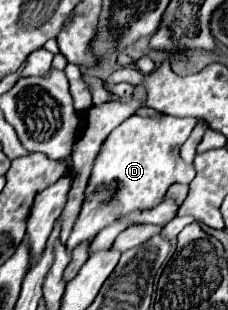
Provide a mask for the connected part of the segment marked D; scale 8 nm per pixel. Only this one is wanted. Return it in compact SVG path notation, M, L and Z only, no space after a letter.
M133 115L125 119L115 131L111 131L93 163L81 213L67 239L67 253L71 253L83 241L93 241L101 229L123 219L125 215L157 207L165 199L171 183L189 183L195 177L193 167L171 155L175 145L187 141L195 123L197 121L193 117L167 115L163 119L149 119Z

